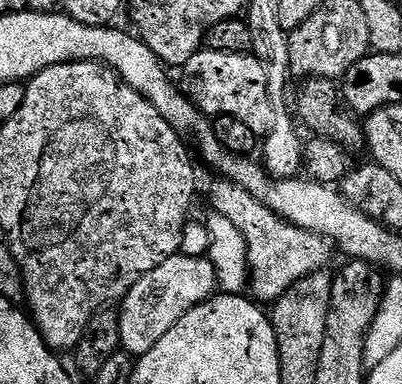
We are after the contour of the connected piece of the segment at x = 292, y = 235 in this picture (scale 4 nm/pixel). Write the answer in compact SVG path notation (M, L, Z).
M218 180L210 190L210 202L222 213L222 222L231 221L244 236L247 244L247 264L249 266L249 289L253 297L262 304L273 304L278 301L296 280L302 280L312 272L323 269L330 258L332 246L319 234L300 228L272 212L252 192L248 192L239 182Z

